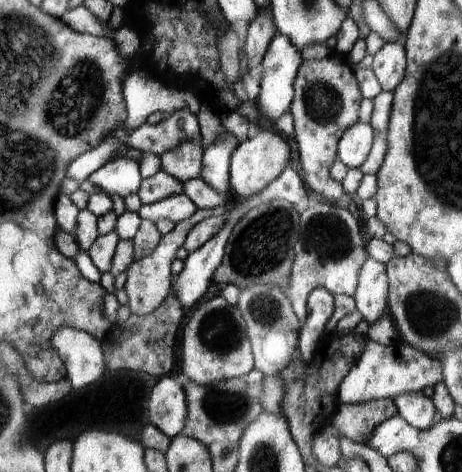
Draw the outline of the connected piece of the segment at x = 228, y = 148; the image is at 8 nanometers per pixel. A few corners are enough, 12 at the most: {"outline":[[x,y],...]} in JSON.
{"outline":[[222,133],[204,145],[200,175],[220,195],[230,191],[229,163],[238,139]]}

